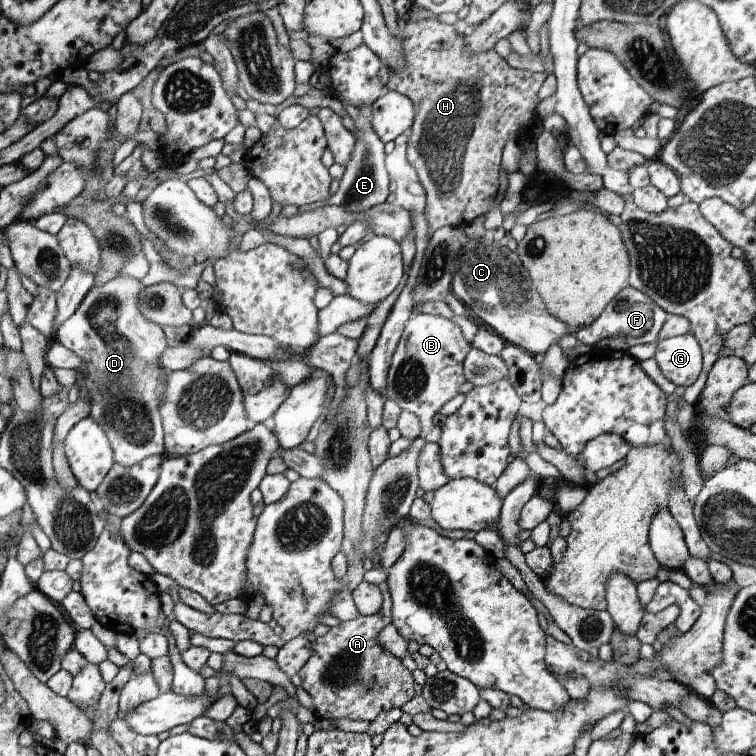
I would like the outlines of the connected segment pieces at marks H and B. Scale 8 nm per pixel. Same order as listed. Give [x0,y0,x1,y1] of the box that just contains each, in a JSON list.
[[387,16,547,236],[386,312,472,443]]

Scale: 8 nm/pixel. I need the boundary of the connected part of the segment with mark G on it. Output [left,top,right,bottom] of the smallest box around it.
[654,335,703,386]

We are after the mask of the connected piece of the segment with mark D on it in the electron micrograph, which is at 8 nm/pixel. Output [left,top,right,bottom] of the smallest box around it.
[54,276,169,468]

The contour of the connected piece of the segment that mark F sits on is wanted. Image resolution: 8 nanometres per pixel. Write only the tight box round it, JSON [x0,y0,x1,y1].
[575,284,670,346]

